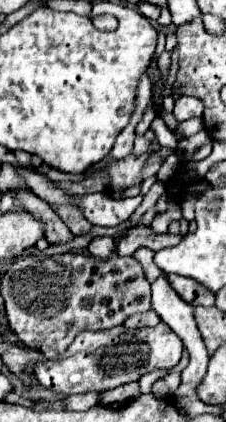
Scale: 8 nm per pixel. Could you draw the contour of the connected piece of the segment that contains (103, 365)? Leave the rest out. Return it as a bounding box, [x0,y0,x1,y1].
[37,321,183,393]

